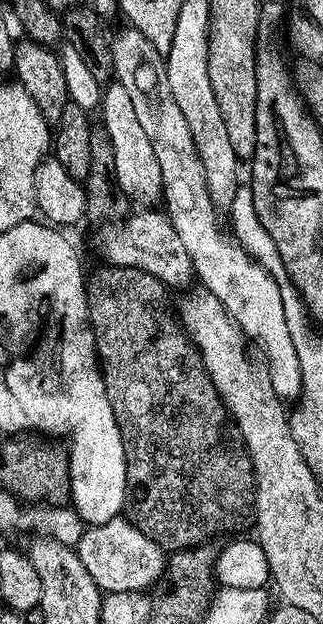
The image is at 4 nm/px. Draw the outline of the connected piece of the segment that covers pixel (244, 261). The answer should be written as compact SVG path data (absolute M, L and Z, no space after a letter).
M127 26L118 36L110 39L112 49L113 78L124 89L128 89L128 98L136 109L136 118L140 120L152 149L156 152L156 161L160 161L160 177L162 178L161 202L166 202L164 213L172 221L172 229L176 229L176 237L180 237L184 249L188 249L188 257L194 266L194 275L201 286L210 291L220 301L220 305L229 313L243 336L252 344L253 350L262 354L264 373L272 385L274 394L279 400L297 400L302 394L302 361L298 355L298 347L294 344L294 335L290 332L291 320L284 317L283 295L275 279L260 264L250 258L241 243L229 234L218 231L218 215L212 197L208 197L208 185L204 181L204 171L192 141L192 131L188 129L188 121L184 121L184 113L180 113L180 105L176 105L176 97L172 97L172 85L168 85L168 73L164 56L152 49L152 41L144 37L135 27Z

